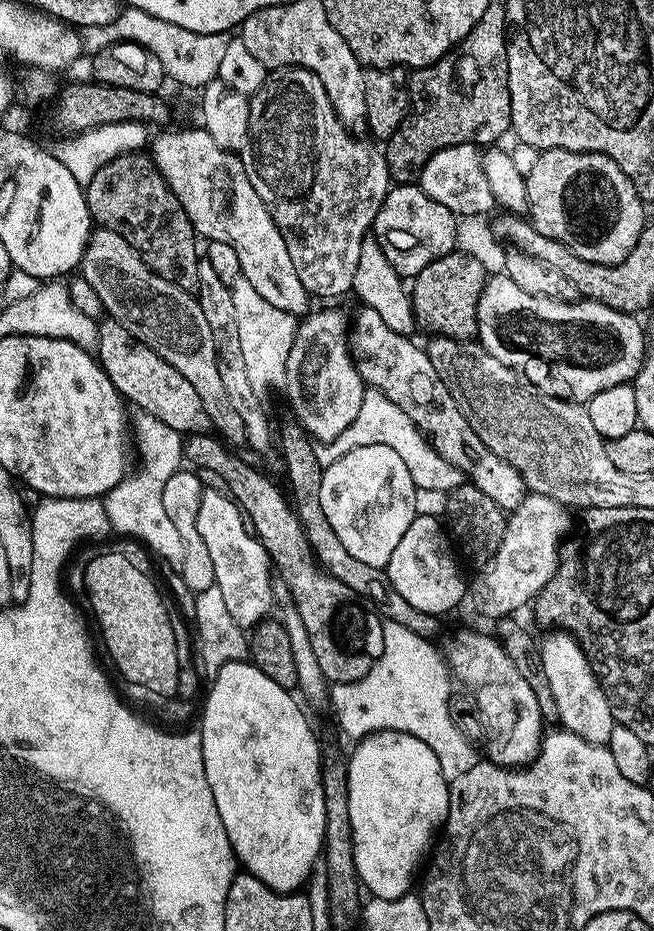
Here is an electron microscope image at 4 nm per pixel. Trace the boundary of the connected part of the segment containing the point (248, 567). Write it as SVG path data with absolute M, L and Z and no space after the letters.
M205 487L202 494L202 506L198 506L196 519L198 534L202 534L206 550L210 550L210 558L214 561L216 587L222 590L223 601L226 602L231 617L240 628L251 630L274 608L274 569L263 544L250 531L239 504L227 491L216 488Z

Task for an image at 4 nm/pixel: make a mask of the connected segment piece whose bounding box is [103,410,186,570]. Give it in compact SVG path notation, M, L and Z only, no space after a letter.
M139 410L130 416L130 432L134 437L134 448L140 451L140 469L136 473L125 475L118 486L114 486L103 497L104 509L112 523L112 532L121 532L124 536L137 536L144 544L149 544L162 559L172 568L178 570L186 562L186 546L182 542L182 534L178 534L178 526L166 514L166 506L162 506L162 490L170 474L181 471L184 460L185 437L174 431L166 422L158 422L154 414L146 414Z

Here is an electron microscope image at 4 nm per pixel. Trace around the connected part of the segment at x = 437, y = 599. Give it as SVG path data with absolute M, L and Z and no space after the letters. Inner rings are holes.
M415 516L410 522L410 530L402 534L402 542L398 542L394 554L390 554L386 569L388 581L392 583L394 590L398 590L398 594L402 594L402 598L406 598L410 606L418 606L418 610L434 617L439 617L440 612L458 607L464 600L464 592L466 596L464 576L460 573L461 561L454 551L453 541L445 525L440 523L434 516Z

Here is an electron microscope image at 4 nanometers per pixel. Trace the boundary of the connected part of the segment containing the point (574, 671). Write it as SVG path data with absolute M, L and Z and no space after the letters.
M552 630L549 633L545 640L539 641L539 647L551 693L558 704L559 723L586 742L607 745L614 725L612 707L602 690L592 663L588 661L580 643L571 632Z

